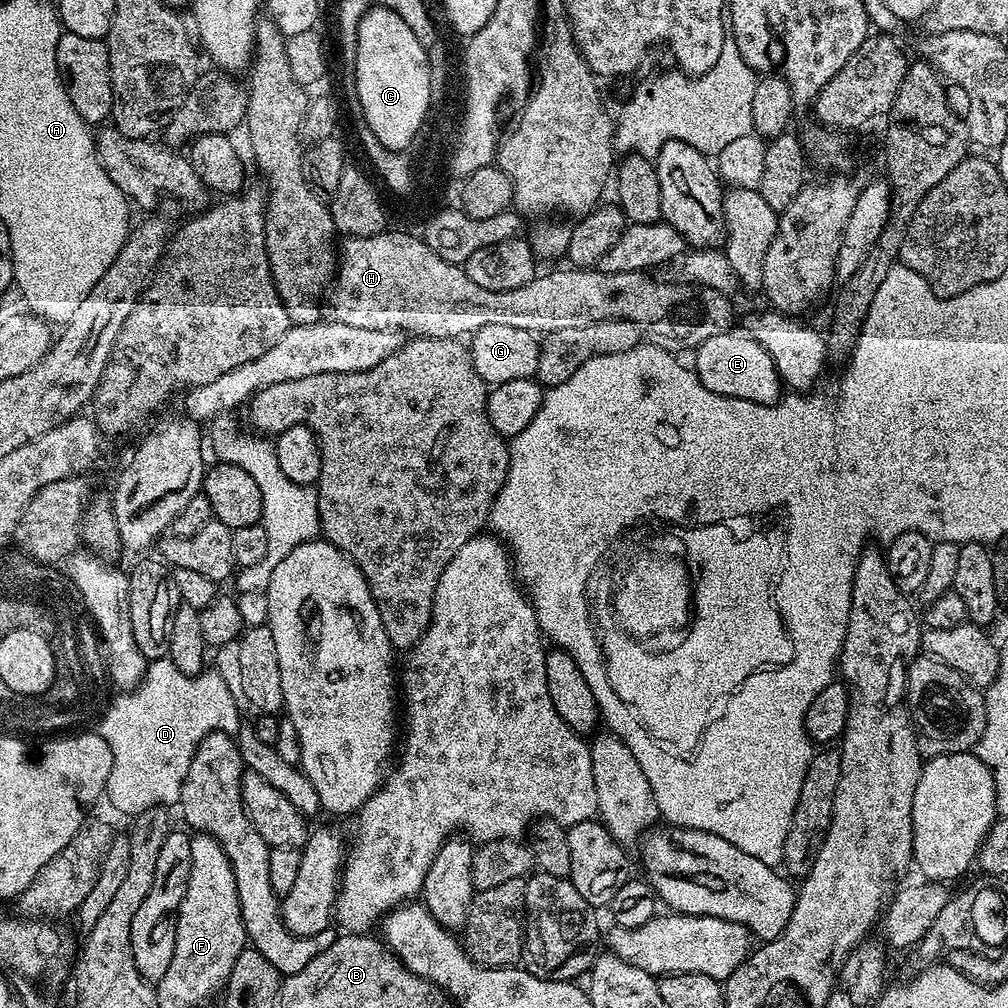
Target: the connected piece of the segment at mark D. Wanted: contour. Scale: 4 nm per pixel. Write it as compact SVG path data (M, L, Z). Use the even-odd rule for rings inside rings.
M167 658L151 661L140 679L139 686L121 691L119 695L112 700L115 708L112 708L103 721L104 736L111 741L114 749L106 800L109 800L122 815L128 816L127 818L140 816L151 808L175 805L180 799L186 770L190 770L190 762L202 738L206 738L206 734L211 732L236 734L242 725L241 705L234 698L234 694L230 694L230 686L222 682L215 670L205 670L196 676L187 676Z

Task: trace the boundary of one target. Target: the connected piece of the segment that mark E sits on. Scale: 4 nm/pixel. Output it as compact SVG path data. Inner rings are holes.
M729 330L706 338L694 350L697 378L714 394L742 398L755 404L775 404L782 395L780 374L766 349L740 330ZM781 388L781 389L780 389Z

